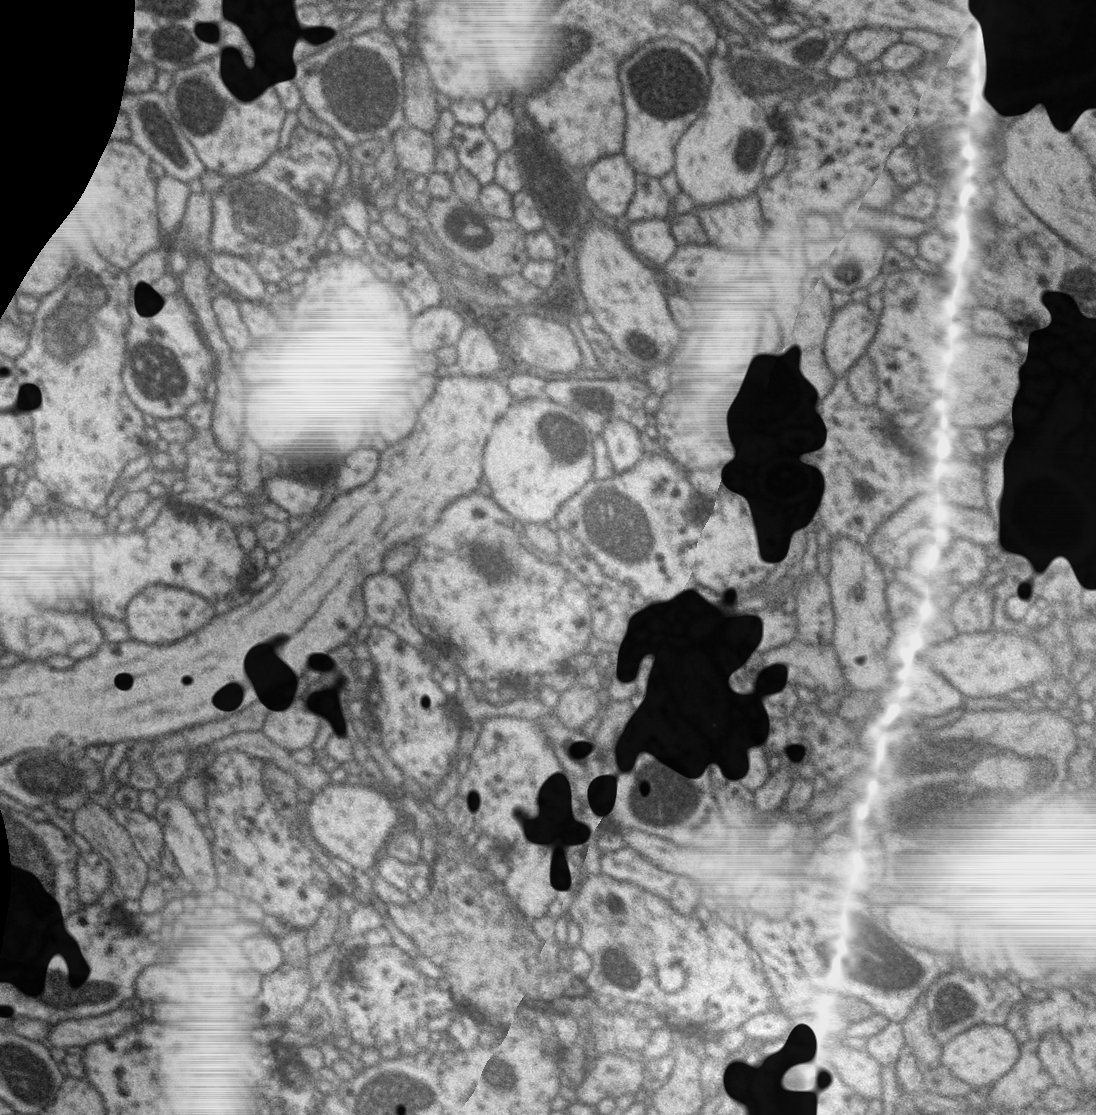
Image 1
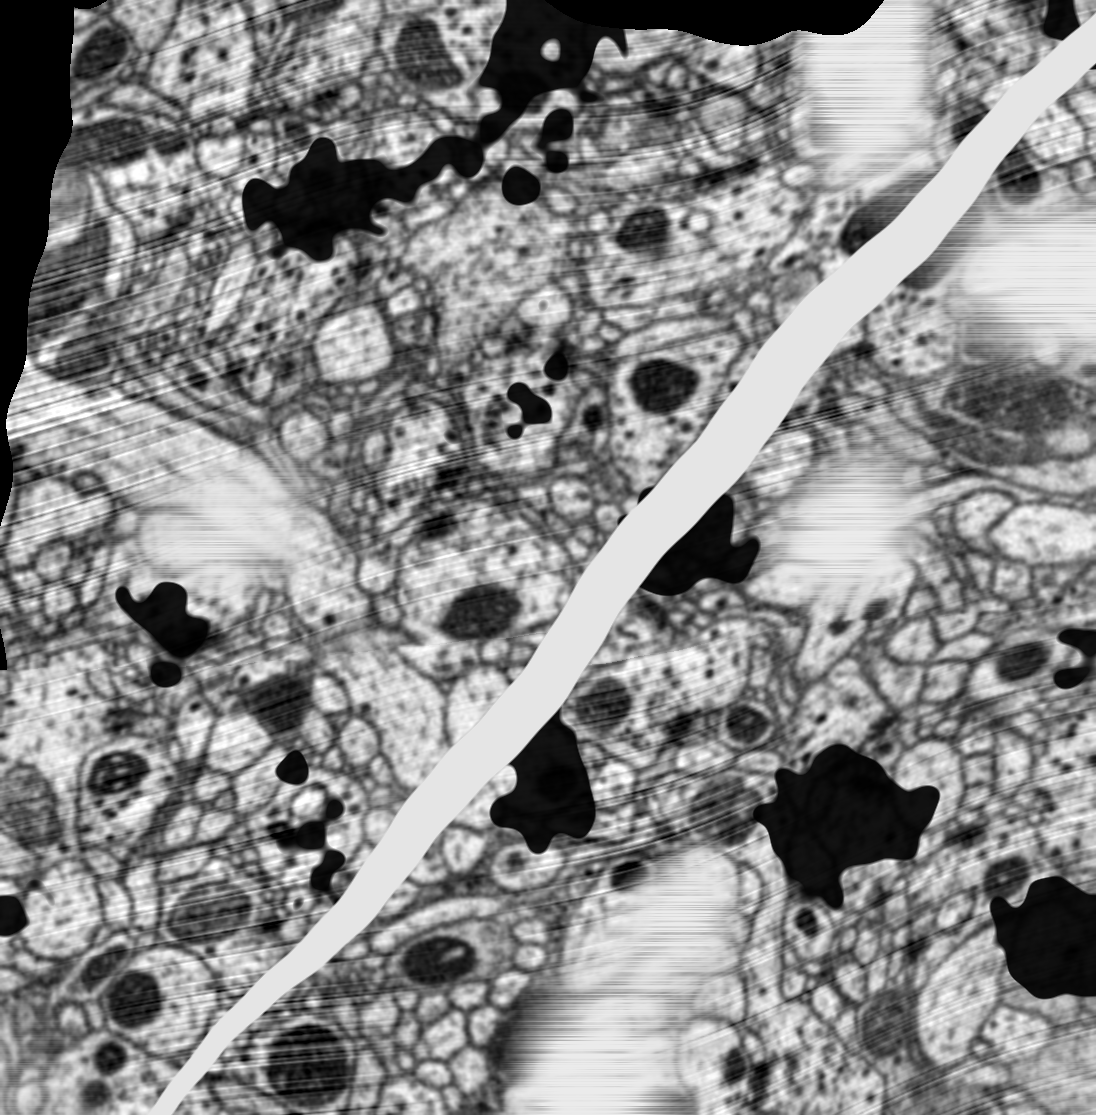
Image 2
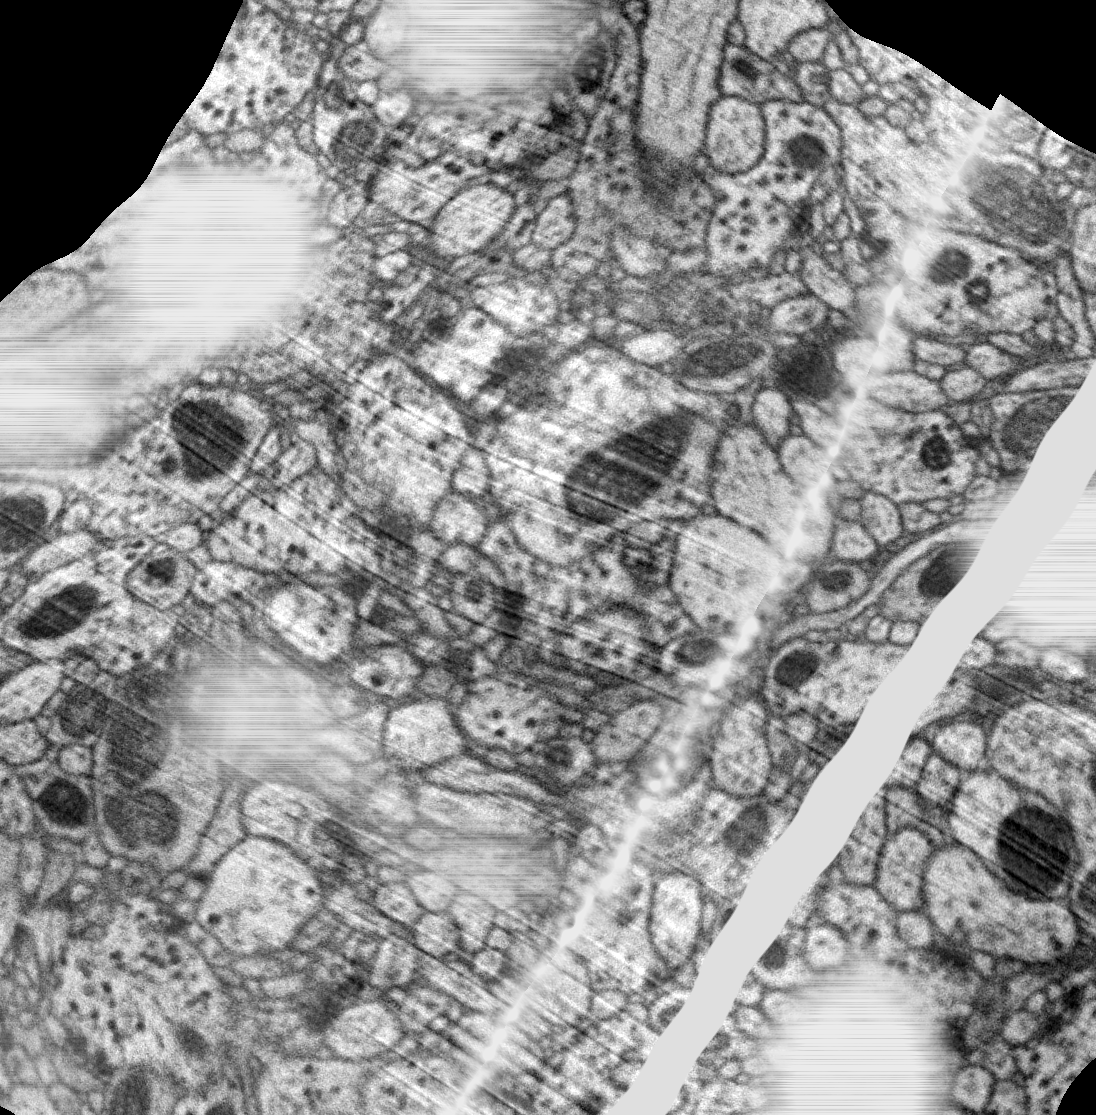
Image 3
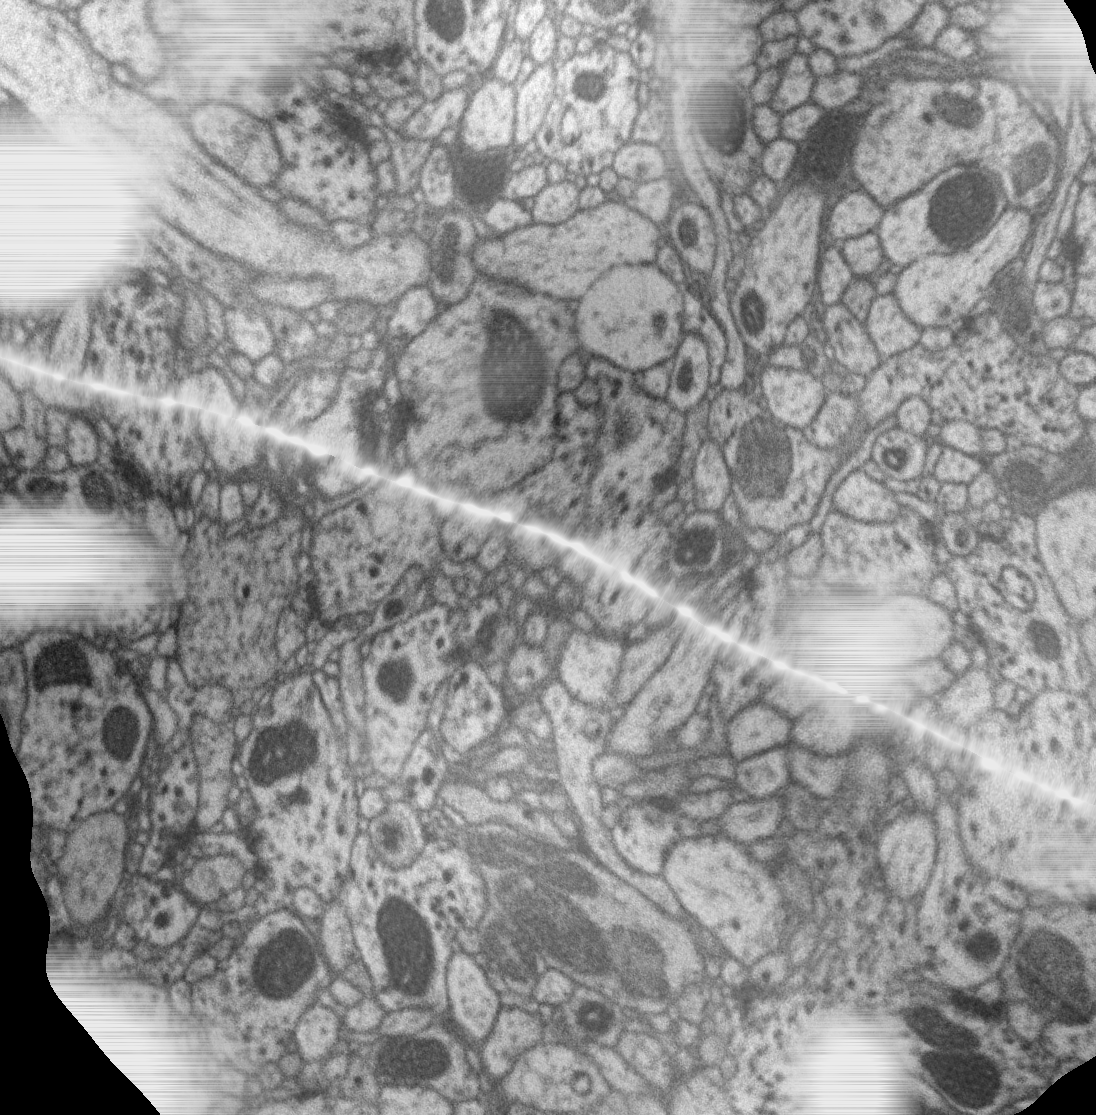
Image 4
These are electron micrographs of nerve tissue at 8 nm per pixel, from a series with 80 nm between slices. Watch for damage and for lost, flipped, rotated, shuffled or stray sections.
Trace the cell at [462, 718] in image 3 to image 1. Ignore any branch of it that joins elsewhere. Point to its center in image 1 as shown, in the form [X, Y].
[647, 528]

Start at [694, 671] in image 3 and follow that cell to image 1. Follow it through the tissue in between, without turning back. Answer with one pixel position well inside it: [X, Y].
[625, 443]

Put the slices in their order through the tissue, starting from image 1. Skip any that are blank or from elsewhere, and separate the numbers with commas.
1, 2, 4, 3

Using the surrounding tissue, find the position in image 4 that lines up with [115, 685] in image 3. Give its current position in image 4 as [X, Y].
[494, 918]

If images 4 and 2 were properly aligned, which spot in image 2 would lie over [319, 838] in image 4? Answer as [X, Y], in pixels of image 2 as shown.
[753, 231]

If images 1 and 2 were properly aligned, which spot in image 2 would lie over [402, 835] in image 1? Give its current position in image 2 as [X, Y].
[407, 337]

